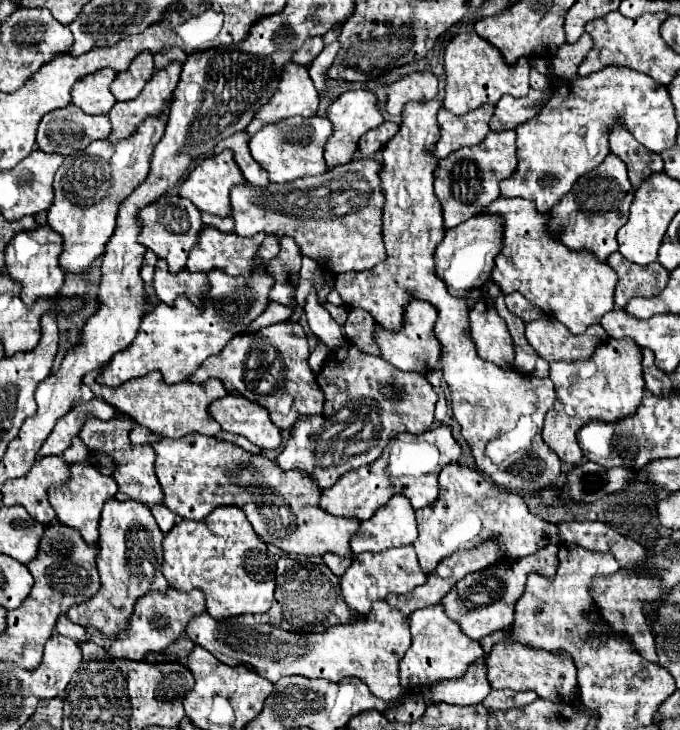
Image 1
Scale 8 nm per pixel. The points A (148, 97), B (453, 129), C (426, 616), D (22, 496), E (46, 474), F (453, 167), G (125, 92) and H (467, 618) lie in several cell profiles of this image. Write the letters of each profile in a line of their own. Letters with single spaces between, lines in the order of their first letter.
A
B
C
D E
F
G
H

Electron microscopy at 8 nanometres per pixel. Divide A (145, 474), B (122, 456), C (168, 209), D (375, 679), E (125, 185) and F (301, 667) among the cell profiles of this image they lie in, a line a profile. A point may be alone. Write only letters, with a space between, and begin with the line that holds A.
A B
C
D F
E

